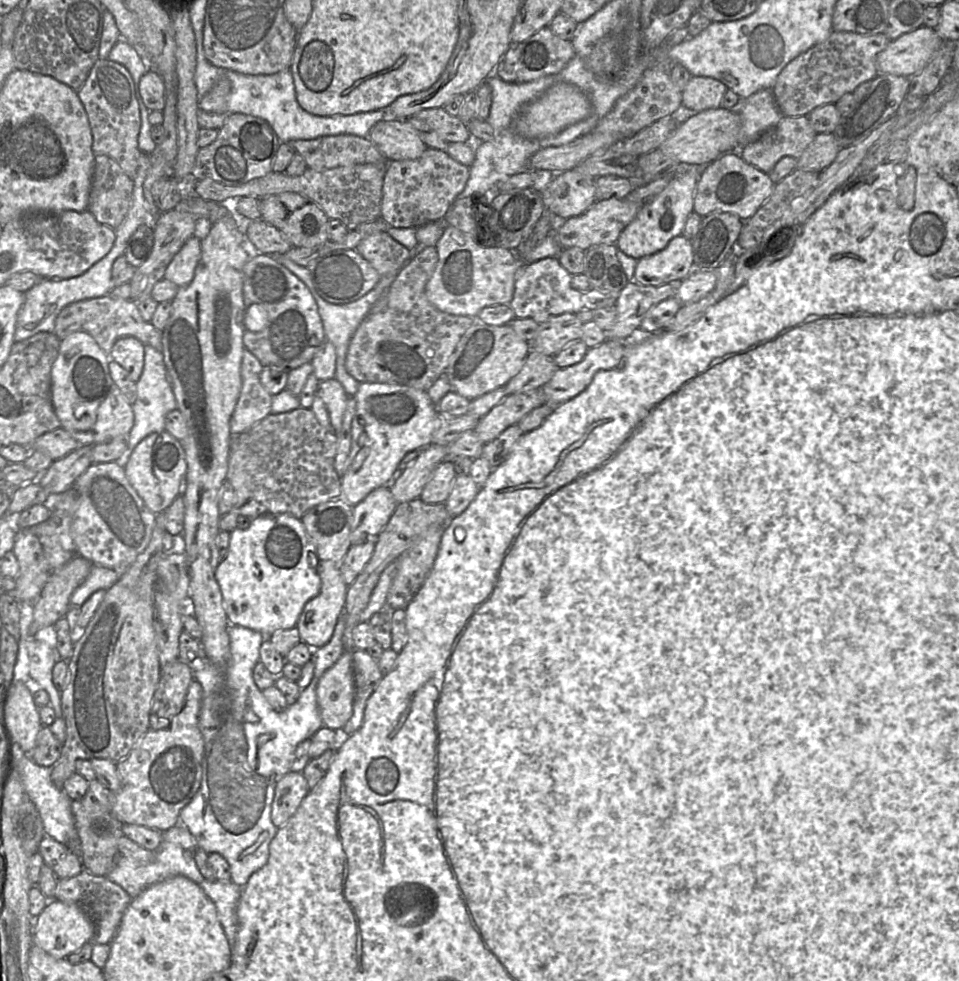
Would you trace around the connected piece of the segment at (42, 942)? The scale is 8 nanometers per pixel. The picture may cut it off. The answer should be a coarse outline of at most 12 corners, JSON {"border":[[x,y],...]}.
{"border":[[49,900],[33,944],[67,958],[95,928],[77,903]]}

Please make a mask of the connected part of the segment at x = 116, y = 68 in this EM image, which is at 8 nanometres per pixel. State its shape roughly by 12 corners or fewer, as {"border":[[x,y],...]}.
{"border":[[99,58],[77,93],[95,156],[134,180],[140,107],[124,65]]}

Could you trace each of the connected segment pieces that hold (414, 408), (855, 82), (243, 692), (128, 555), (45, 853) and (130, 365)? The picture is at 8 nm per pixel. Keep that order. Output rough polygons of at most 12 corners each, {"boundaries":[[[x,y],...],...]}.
{"boundaries":[[[360,383],[341,479],[353,507],[432,444],[427,391]],[[832,32],[771,91],[783,116],[836,103],[877,75],[884,35]],[[228,624],[202,687],[200,789],[179,822],[244,887],[268,861],[278,782],[323,726],[314,674],[276,712],[256,686],[261,633]],[[117,462],[73,484],[73,552],[125,571],[156,515]],[[45,836],[38,851],[60,879],[79,875],[81,857]],[[119,338],[108,355],[136,383],[144,367],[144,344]]]}

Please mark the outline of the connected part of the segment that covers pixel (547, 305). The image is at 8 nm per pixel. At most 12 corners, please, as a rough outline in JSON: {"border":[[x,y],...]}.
{"border":[[557,257],[519,269],[509,303],[540,324],[615,305],[619,294],[580,292]]}

